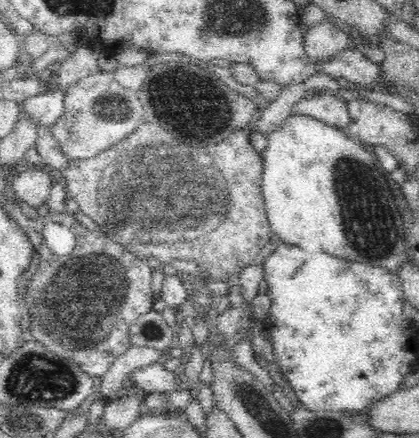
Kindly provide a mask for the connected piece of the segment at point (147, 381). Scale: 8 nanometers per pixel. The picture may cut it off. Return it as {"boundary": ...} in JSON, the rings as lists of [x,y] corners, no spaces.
{"boundary":[[[162,361],[137,368],[130,374],[136,387],[143,393],[170,393],[177,390],[176,372],[168,371]]]}

